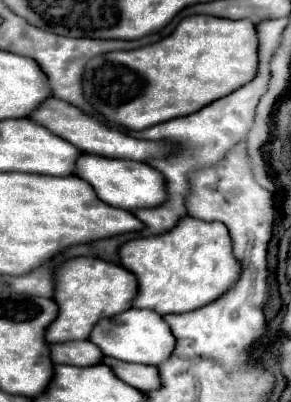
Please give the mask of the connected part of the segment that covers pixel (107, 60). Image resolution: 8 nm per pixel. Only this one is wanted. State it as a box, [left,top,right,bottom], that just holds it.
[83,16,257,130]

